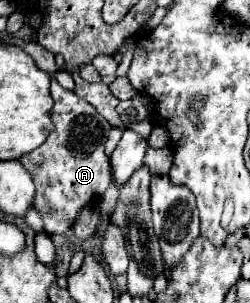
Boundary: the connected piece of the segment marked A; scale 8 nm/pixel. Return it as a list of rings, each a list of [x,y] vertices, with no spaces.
[[[52,78],[52,100],[54,106],[50,116],[54,130],[40,148],[20,158],[36,184],[36,210],[50,236],[70,230],[80,208],[96,196],[102,196],[110,186],[110,164],[104,154],[104,142],[110,132],[108,120],[104,120],[92,104],[78,98],[74,92],[64,90],[56,78]]]

